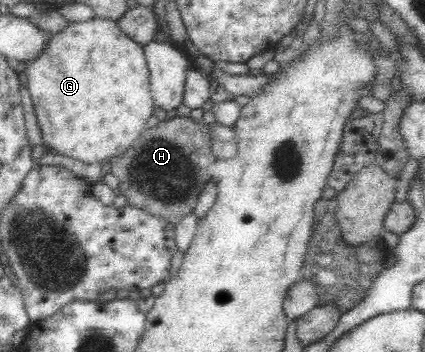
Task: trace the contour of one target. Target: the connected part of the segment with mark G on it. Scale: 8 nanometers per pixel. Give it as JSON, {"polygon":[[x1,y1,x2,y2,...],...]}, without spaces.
{"polygon":[[95,17,91,18,91,20,85,20,85,22,70,22,63,32,53,35,47,48,36,59,28,62,25,73,26,84,28,85,30,99,34,106,37,126,40,128,43,144,51,152,59,154,59,156,67,156,67,158,79,160,83,164,102,163,105,160,109,161,113,156,125,155,125,152,141,136,141,132,147,128,147,119,154,114,154,100,150,91,150,78,142,45,137,44,131,37,125,36,114,20]]}

